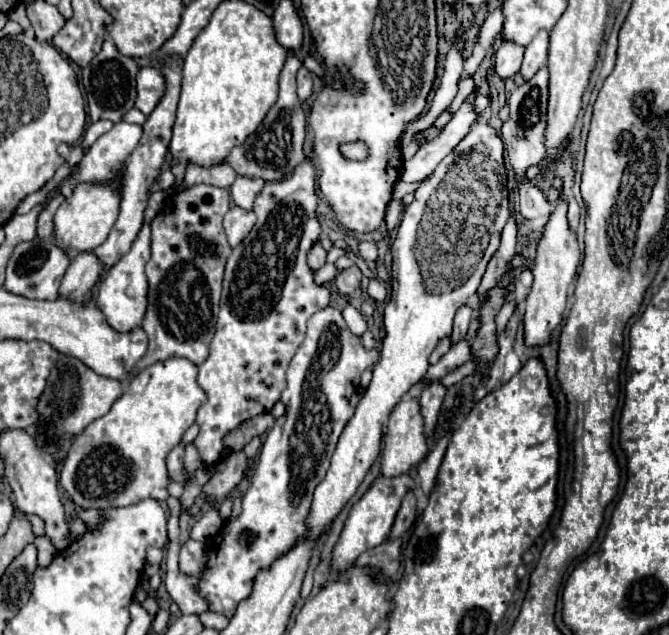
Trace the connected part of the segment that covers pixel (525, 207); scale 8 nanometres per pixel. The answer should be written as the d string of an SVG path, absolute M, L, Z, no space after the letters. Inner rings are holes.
M528 180L520 182L518 186L520 186L520 214L526 220L536 220L540 216L548 216L550 204L546 202L542 190L538 190Z

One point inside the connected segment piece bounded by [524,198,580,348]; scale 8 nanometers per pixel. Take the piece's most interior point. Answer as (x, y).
(555, 266)

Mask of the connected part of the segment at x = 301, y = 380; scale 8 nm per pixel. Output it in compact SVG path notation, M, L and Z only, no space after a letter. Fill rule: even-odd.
M320 310L308 320L306 338L300 344L300 348L296 350L296 354L290 362L290 368L287 370L287 386L281 395L282 402L286 402L286 414L284 414L284 418L276 420L282 426L274 424L272 430L268 430L268 434L266 434L258 464L252 468L252 484L246 490L246 494L242 496L242 514L234 520L228 520L224 524L224 528L214 536L216 554L214 554L214 558L210 558L210 564L206 566L202 582L200 582L200 594L210 604L210 610L222 612L224 616L232 618L238 602L250 596L254 576L258 574L258 570L268 568L278 556L286 554L296 544L296 540L306 532L304 520L310 512L314 488L324 480L326 470L330 466L332 452L338 442L338 436L354 414L354 408L350 408L348 400L360 384L360 374L366 368L374 366L378 362L378 358L380 358L380 354L376 348L366 350L362 346L362 338L348 330L340 310ZM314 378L320 386L320 392L326 398L318 398L318 396L314 398Z

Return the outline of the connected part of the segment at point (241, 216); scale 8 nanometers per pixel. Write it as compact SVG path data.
M232 206L224 216L224 230L232 248L236 248L252 230L256 222L256 214L252 210L244 210L240 206Z

